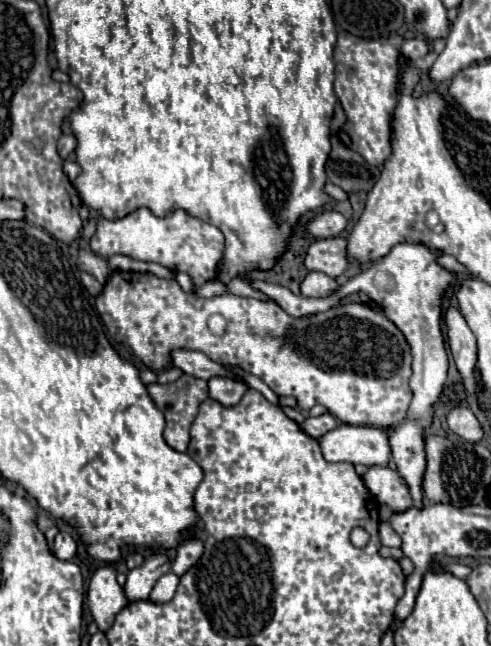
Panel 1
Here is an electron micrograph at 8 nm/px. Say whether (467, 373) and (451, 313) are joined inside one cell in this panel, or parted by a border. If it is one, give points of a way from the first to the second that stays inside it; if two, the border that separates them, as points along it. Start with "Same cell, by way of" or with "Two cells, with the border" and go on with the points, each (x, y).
Same cell, by way of (471, 360)

